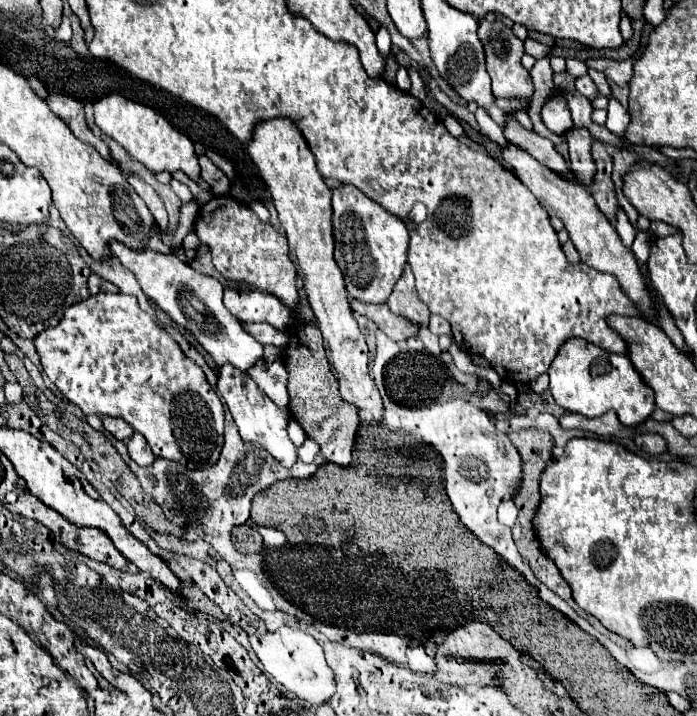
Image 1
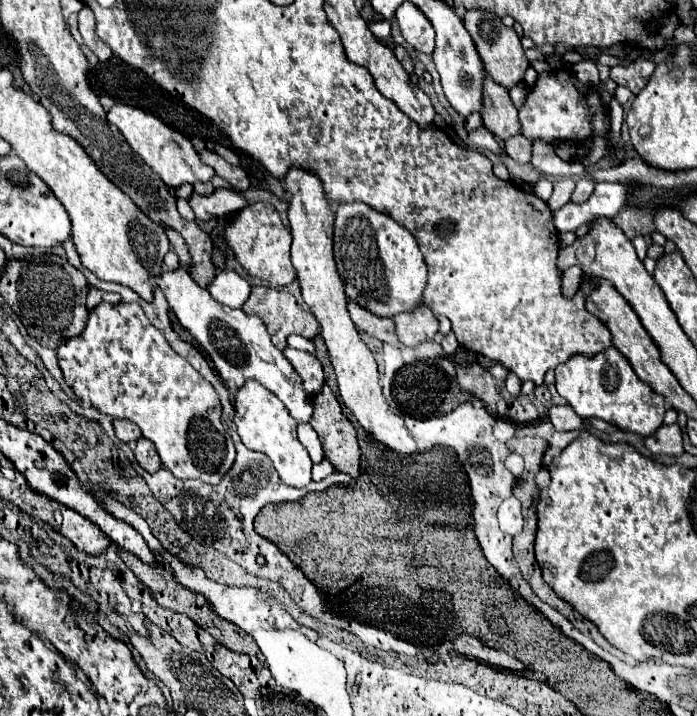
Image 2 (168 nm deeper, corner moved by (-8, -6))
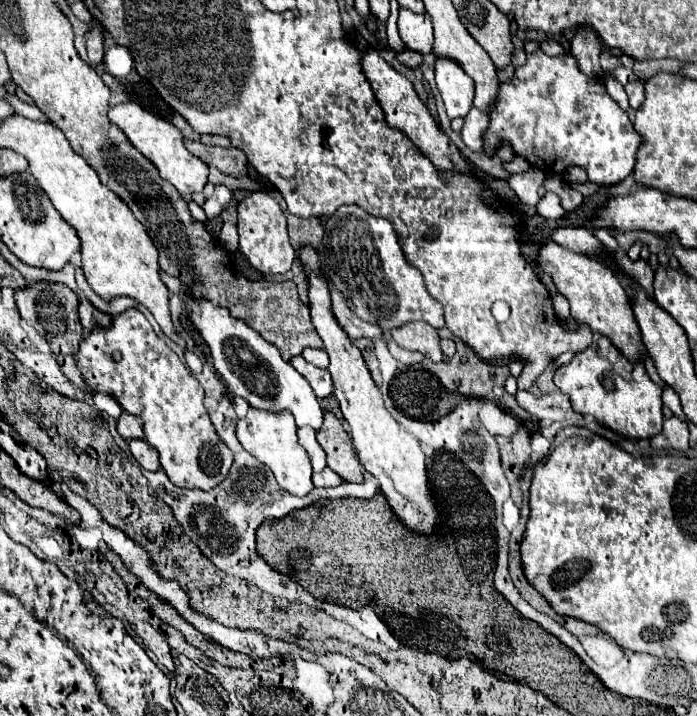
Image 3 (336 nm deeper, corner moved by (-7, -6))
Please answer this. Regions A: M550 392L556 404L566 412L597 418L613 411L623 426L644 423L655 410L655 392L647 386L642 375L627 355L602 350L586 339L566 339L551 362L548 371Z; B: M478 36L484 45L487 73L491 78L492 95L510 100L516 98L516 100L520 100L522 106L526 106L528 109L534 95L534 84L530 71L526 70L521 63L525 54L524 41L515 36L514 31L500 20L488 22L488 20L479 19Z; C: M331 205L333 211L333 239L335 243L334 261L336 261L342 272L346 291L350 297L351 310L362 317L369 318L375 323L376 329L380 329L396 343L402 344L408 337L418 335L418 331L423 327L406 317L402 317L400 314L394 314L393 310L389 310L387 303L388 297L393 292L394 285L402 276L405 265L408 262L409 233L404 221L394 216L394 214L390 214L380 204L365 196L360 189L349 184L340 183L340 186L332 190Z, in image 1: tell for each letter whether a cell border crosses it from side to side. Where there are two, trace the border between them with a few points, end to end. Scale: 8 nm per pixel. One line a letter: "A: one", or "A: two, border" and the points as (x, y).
A: one
B: one
C: two, border (350, 299), (368, 302), (386, 303)

